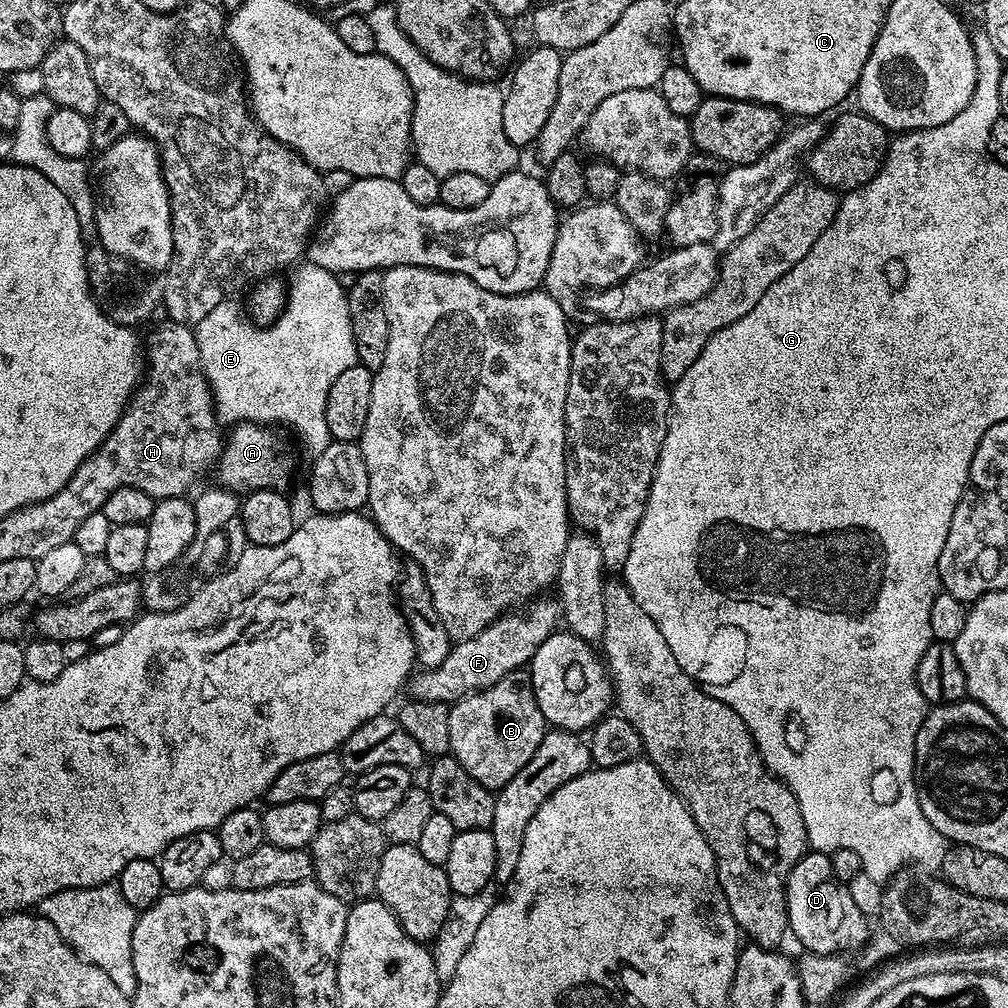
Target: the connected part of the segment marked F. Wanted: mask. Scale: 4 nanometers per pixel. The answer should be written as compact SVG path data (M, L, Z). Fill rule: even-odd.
M533 599L523 610L512 610L498 617L497 620L493 620L492 623L486 626L486 630L474 634L474 638L466 638L453 643L450 654L446 654L446 658L440 666L413 671L406 681L406 692L407 690L409 692L407 695L413 700L442 702L451 706L456 701L463 700L466 696L472 696L475 692L481 692L490 686L507 681L511 677L508 675L511 672L518 671L523 664L524 667L531 665L538 646L542 646L542 642L546 642L546 638L550 638L552 633L557 631L558 625L562 620L559 603L555 599L544 599Z

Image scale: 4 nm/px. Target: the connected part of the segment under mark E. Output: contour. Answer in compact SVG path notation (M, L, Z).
M304 262L300 266L296 281L287 289L284 310L273 324L257 326L231 304L231 299L226 298L194 326L194 331L204 377L212 388L217 417L228 426L241 422L265 426L289 424L304 439L309 453L315 454L326 450L330 443L326 426L326 394L330 394L330 386L334 386L338 374L350 370L350 366L358 361L345 285L336 281L339 280L337 273L327 272L316 264Z

